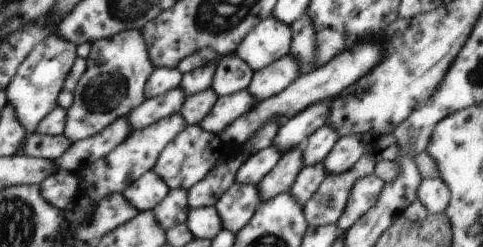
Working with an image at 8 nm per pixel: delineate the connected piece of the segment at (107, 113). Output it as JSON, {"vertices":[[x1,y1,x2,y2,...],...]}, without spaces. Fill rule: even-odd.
{"vertices":[[124,30,115,36,95,41,91,44,86,62,86,71,77,80,73,104,67,109,63,131,72,143,100,133,113,121,142,105,147,99,146,82,156,69,141,30]]}

